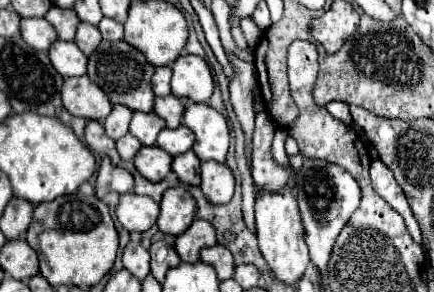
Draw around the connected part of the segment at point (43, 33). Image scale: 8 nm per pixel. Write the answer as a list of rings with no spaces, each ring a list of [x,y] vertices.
[[[21,18],[21,36],[29,46],[39,50],[47,50],[57,40],[53,24],[45,18]]]

